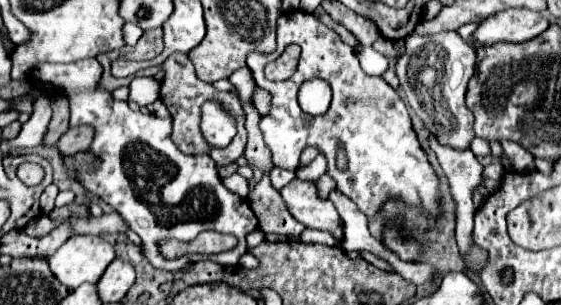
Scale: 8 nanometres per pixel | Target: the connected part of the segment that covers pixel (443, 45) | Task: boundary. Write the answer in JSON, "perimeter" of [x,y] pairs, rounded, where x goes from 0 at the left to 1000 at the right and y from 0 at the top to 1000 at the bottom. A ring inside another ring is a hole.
{"perimeter":[[[799,102],[788,115],[766,115],[766,121],[749,121],[734,108],[724,121],[720,187],[706,200],[706,246],[713,259],[713,285],[720,292],[731,351],[756,397],[756,416],[795,482],[838,489],[838,462],[845,456],[845,430],[841,430],[845,377],[831,351],[831,285],[845,239],[848,239],[848,167],[813,102]]]}

